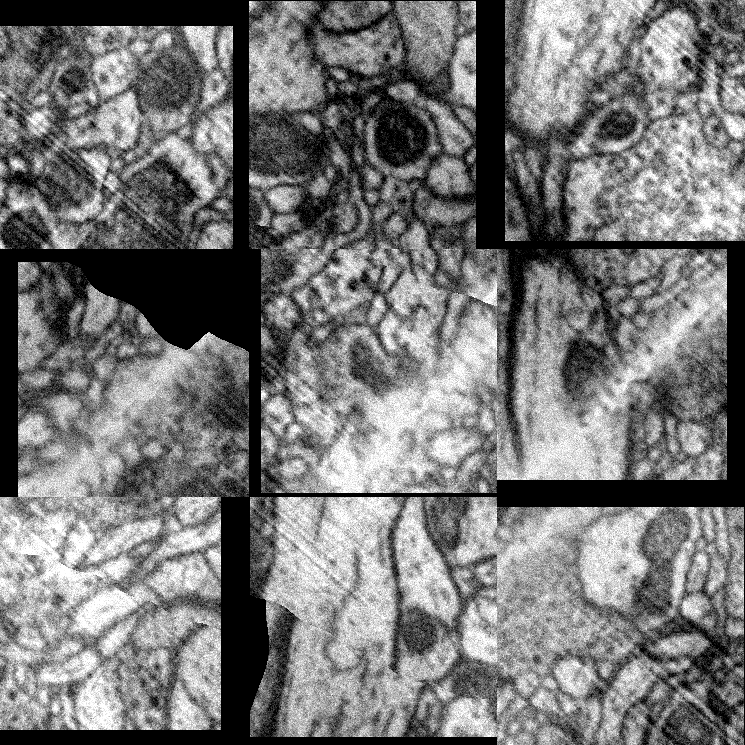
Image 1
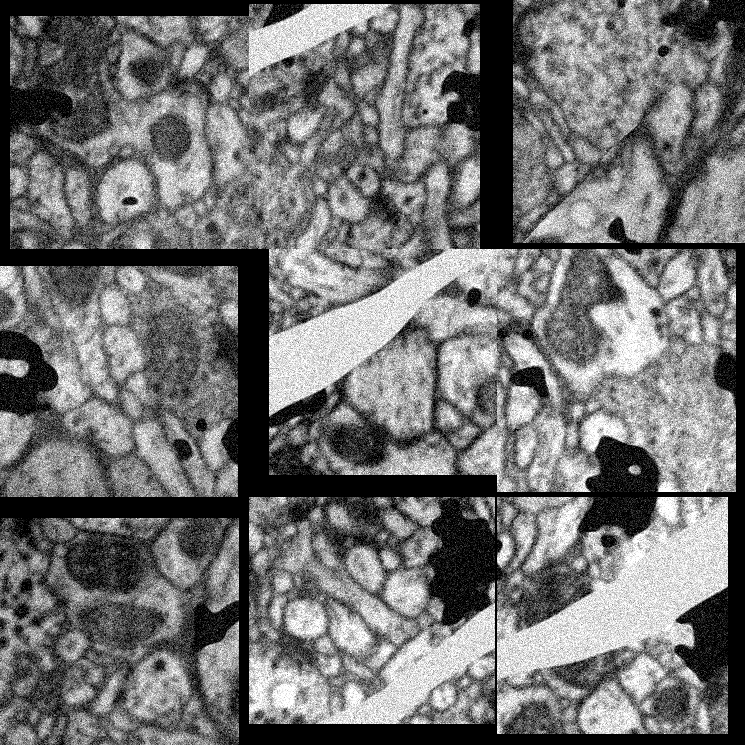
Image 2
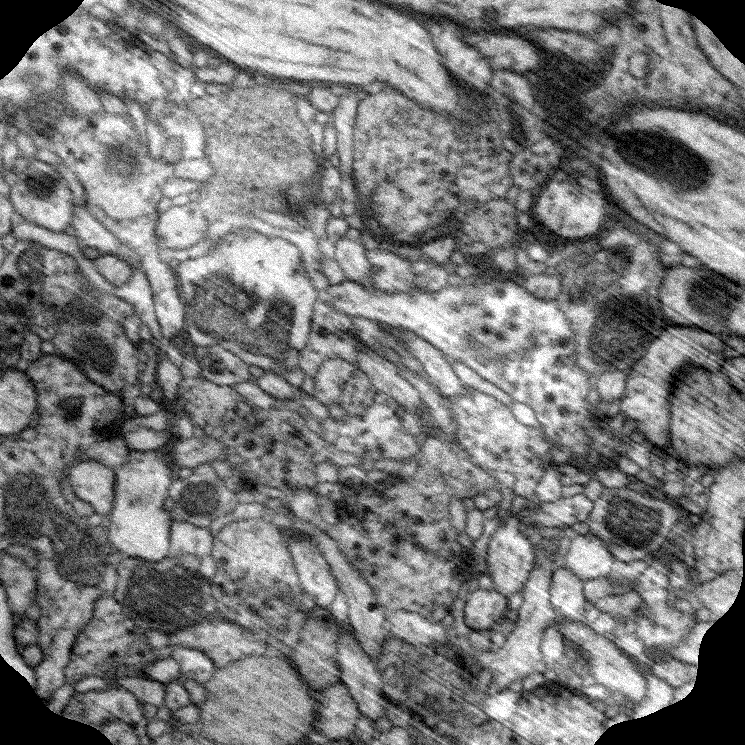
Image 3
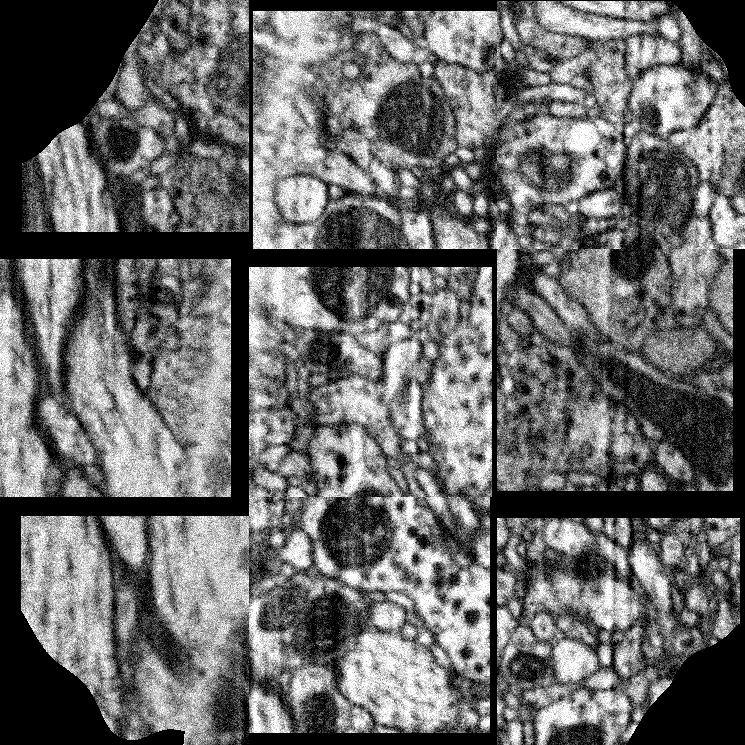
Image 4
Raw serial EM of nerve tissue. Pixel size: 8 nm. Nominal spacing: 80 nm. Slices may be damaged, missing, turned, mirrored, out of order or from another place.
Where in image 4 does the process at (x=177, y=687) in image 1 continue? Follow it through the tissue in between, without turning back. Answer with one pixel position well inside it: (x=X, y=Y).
(x=694, y=259)

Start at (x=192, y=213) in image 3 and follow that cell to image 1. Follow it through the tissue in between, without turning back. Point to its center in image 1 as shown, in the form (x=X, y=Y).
(x=579, y=678)

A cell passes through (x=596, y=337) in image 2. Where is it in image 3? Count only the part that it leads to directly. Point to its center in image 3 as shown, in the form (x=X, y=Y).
(x=249, y=294)

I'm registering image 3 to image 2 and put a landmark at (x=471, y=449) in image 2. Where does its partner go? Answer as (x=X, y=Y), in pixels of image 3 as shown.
(x=731, y=340)

